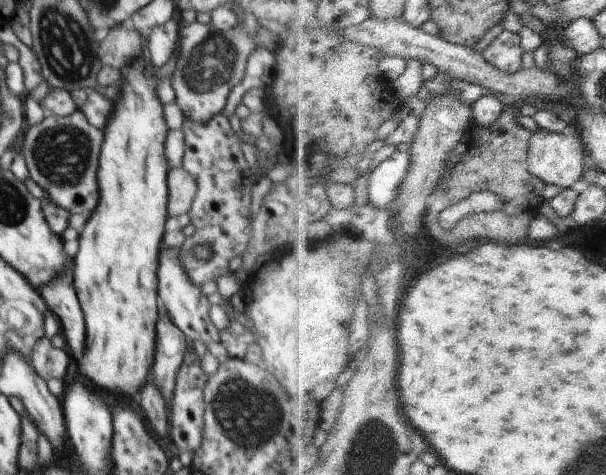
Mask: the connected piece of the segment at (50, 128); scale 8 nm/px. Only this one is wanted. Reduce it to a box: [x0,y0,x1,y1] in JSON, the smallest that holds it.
[22,109,104,213]

